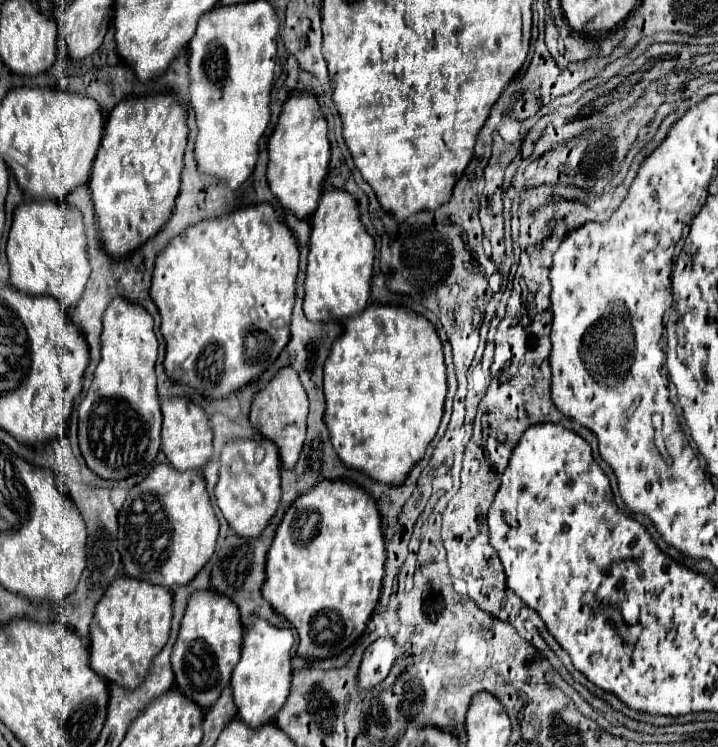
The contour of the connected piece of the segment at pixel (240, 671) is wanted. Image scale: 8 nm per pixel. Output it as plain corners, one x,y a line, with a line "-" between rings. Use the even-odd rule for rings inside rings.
266,620
254,622
244,632
240,662
232,672
230,686
234,690
234,704
238,708
238,716
250,728
272,722
278,710
284,706
290,690
290,676
292,676
292,666
290,666
292,644
294,644
294,636
288,628
276,628

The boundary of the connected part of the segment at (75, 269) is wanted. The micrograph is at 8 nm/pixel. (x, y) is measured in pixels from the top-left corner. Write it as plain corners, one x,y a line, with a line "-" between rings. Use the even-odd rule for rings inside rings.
34,200
14,210
6,244
10,284
32,296
54,296
64,308
78,302
90,276
88,236
82,214
58,200

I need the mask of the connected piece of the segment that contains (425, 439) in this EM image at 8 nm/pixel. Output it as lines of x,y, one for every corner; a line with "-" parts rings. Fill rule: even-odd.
378,302
370,304
362,314
348,318
344,322
344,332
332,344
324,364
324,396
324,422
342,462
366,472
378,482
390,486
402,484
412,466
424,456
430,440
436,436
444,410
446,366
434,324
404,306

